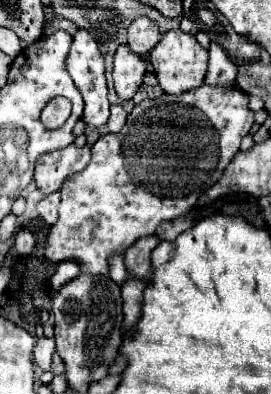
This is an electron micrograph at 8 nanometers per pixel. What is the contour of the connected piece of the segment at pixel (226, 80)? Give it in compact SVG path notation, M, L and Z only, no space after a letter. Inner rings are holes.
M210 42L210 66L204 82L214 86L232 86L234 80L236 80L236 66L230 62L228 54L220 48L220 44Z

